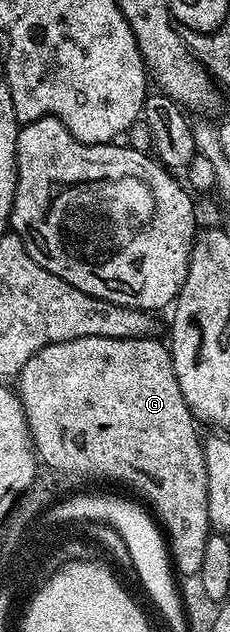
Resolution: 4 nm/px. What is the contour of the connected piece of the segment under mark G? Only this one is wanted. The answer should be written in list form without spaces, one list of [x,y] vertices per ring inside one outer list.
[[[76,337],[72,341],[60,341],[59,343],[53,343],[48,345],[44,349],[40,349],[32,357],[28,357],[28,361],[24,365],[24,369],[18,372],[16,376],[16,382],[18,382],[18,387],[16,386],[16,394],[19,401],[22,403],[22,408],[26,413],[26,420],[30,425],[30,438],[32,440],[32,446],[41,462],[47,467],[51,467],[54,470],[67,470],[69,473],[81,473],[88,481],[94,481],[94,479],[99,479],[102,483],[123,483],[130,492],[135,496],[141,497],[149,506],[152,508],[153,514],[156,516],[157,522],[160,524],[161,530],[164,532],[165,538],[168,540],[168,551],[172,556],[173,566],[176,568],[177,574],[190,575],[189,577],[194,577],[199,574],[201,565],[203,564],[204,549],[205,545],[208,544],[208,539],[212,534],[210,529],[210,522],[208,521],[208,473],[204,473],[204,455],[202,453],[202,441],[203,436],[198,435],[198,430],[200,430],[199,424],[196,422],[194,415],[190,411],[190,406],[184,401],[184,393],[180,393],[180,381],[176,381],[176,373],[174,372],[174,362],[170,356],[169,346],[165,342],[162,343],[158,340],[158,337],[147,337],[145,339],[117,339],[116,337]]]

